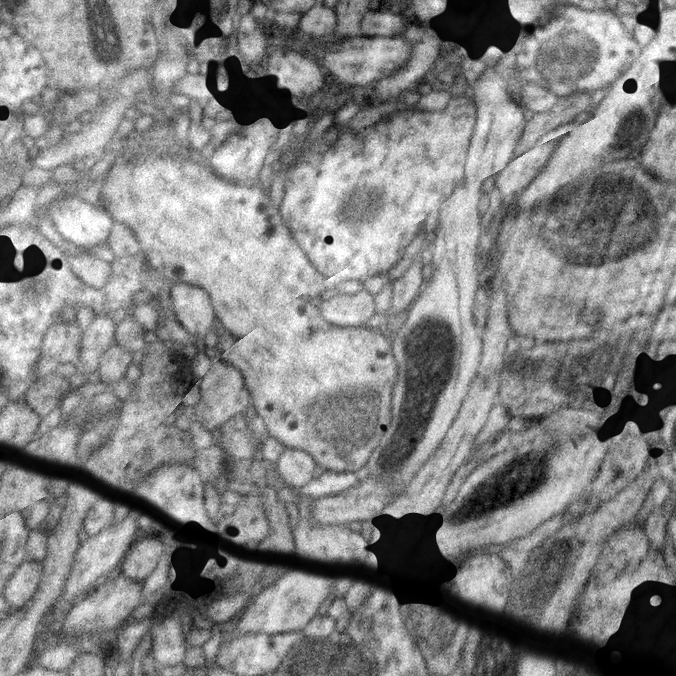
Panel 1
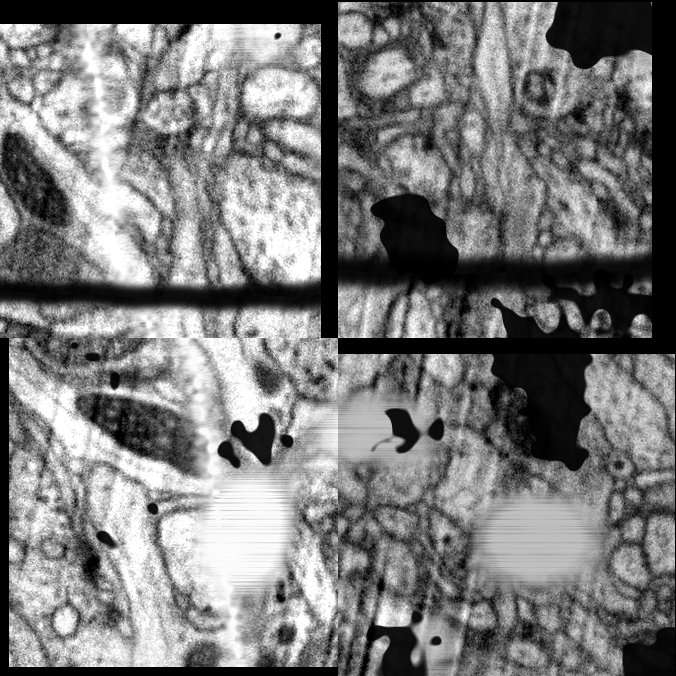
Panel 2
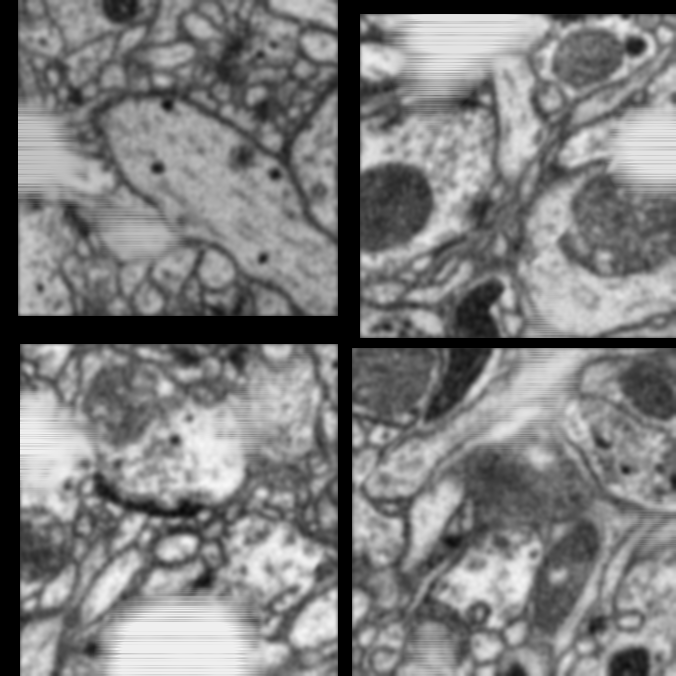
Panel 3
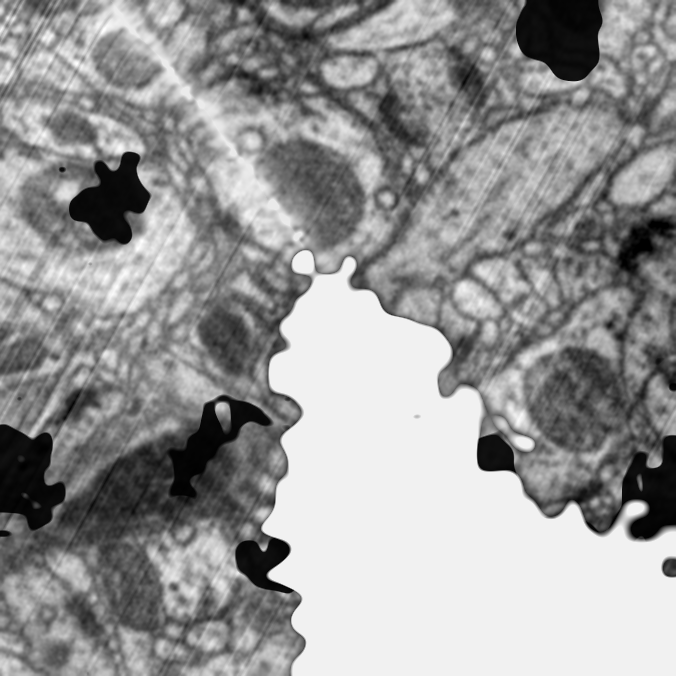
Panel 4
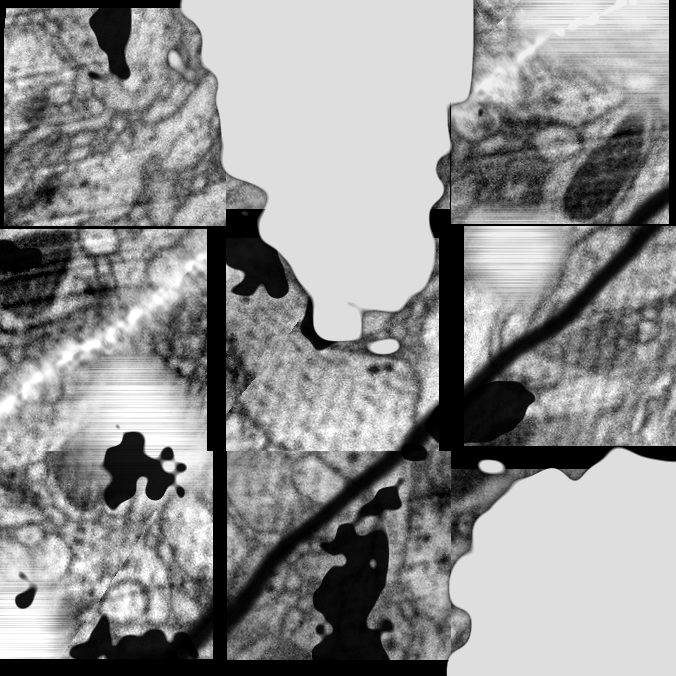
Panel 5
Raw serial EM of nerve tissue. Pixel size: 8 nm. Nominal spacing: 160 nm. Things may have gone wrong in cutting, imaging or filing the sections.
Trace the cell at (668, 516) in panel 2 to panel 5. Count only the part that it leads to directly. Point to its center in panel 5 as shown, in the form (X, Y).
(13, 560)

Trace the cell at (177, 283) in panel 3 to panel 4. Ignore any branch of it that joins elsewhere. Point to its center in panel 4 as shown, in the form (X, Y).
(499, 273)

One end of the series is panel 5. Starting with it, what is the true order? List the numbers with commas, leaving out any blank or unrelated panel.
5, 2, 1, 3, 4

